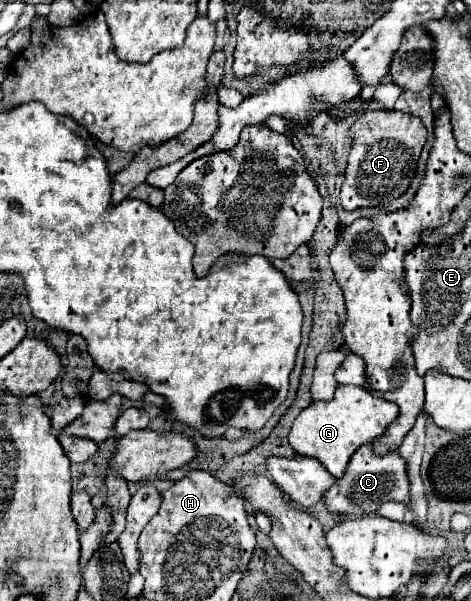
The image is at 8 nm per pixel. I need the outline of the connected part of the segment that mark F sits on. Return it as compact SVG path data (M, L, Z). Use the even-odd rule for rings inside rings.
M368 111L354 121L350 133L354 141L344 169L344 183L340 191L342 207L346 211L380 207L402 197L416 175L418 159L426 143L426 127L422 121L402 111Z

